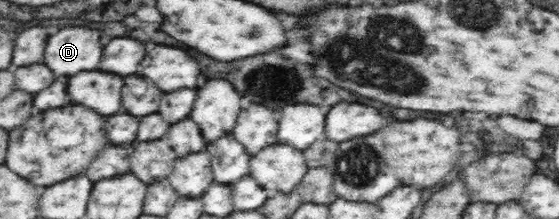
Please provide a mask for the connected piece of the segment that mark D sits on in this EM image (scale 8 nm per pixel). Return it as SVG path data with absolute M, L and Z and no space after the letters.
M62 27L46 41L44 63L56 75L74 75L84 69L98 69L102 57L100 33L84 27Z

